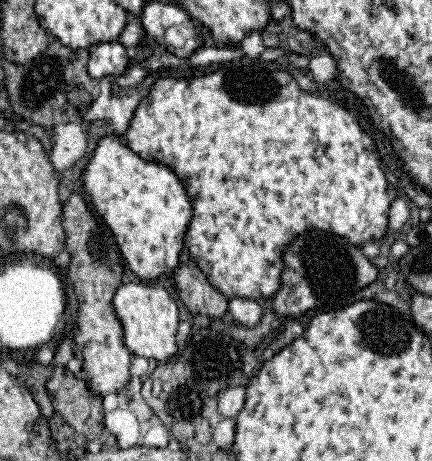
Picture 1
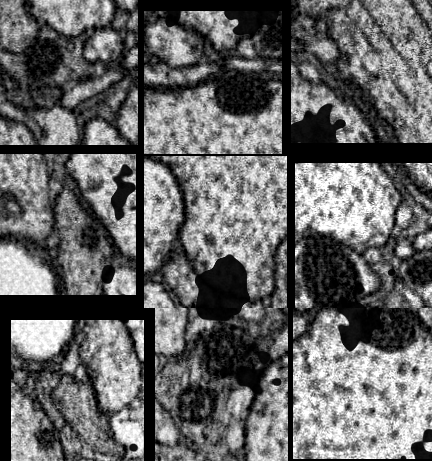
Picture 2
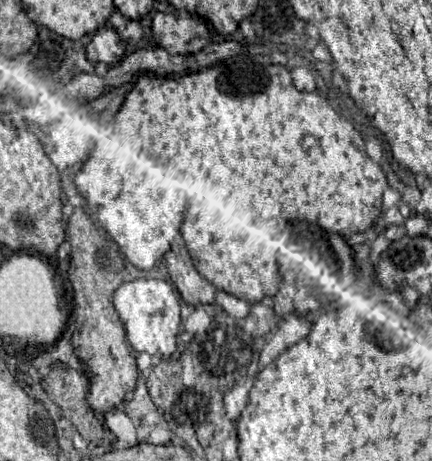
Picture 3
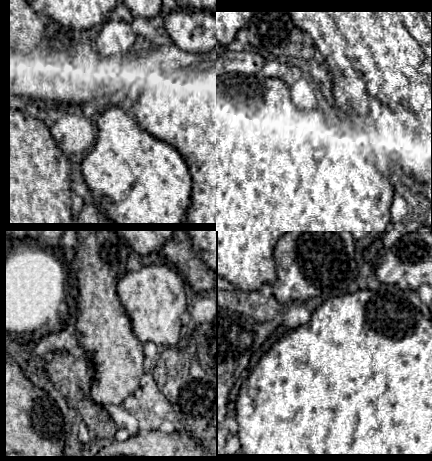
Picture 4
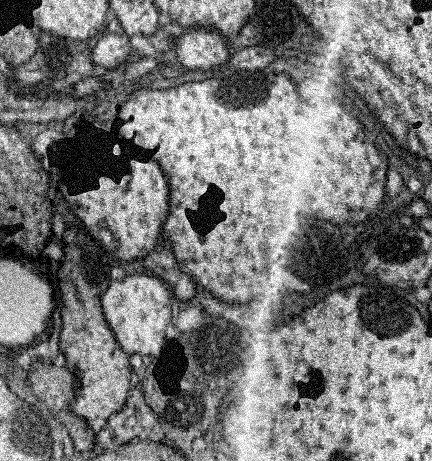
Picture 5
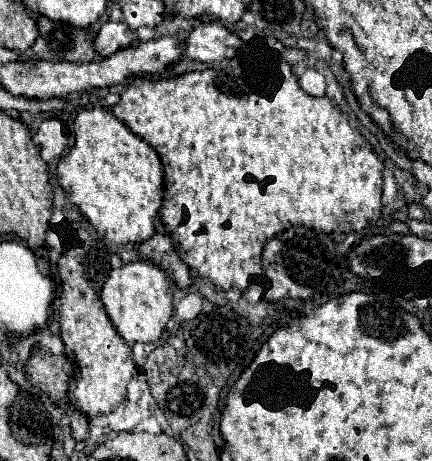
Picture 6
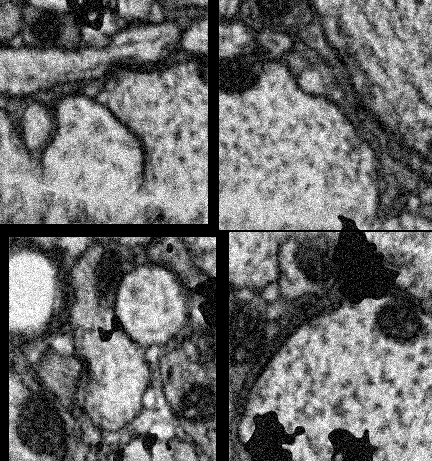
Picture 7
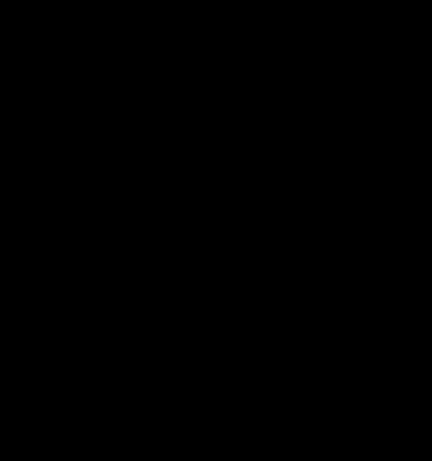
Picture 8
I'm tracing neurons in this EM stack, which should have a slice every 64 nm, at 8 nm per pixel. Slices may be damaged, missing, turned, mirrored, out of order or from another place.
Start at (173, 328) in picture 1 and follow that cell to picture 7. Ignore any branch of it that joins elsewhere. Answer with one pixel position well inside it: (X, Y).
(152, 308)

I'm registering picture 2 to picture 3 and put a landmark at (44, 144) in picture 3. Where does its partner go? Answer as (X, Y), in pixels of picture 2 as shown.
(32, 132)

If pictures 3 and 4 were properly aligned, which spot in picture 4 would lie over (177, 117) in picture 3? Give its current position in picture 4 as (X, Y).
(198, 110)

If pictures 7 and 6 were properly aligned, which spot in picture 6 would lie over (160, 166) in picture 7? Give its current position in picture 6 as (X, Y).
(174, 173)

